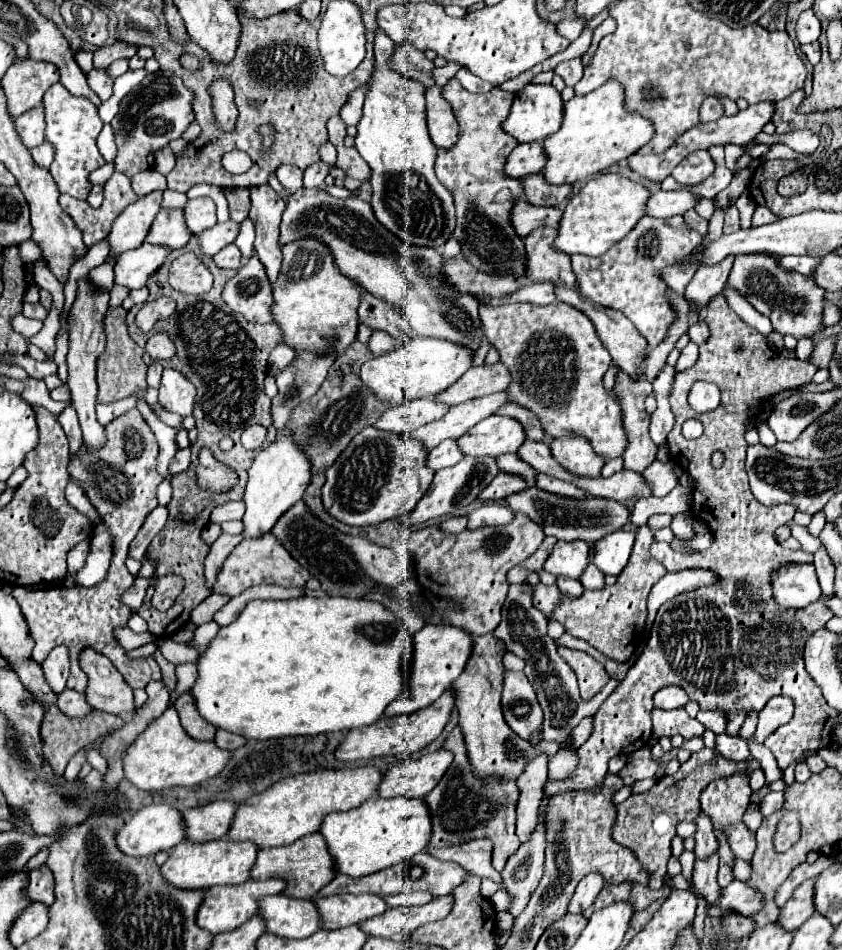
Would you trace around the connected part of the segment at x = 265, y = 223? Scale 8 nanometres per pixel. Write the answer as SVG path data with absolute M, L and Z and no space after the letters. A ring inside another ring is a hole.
M260 185L250 189L252 209L250 219L256 227L256 255L266 267L270 283L276 283L282 267L282 249L280 249L280 219L286 207L286 201L270 185Z

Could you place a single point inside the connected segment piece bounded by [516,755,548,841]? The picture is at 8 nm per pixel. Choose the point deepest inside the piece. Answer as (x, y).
(529, 783)

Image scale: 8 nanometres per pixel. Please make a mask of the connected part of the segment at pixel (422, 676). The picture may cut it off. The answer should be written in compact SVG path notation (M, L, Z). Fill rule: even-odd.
M448 623L422 627L418 633L414 633L414 659L412 659L412 669L408 673L410 675L408 695L406 695L406 699L404 699L404 695L400 695L396 701L392 701L386 707L384 715L396 715L396 713L410 715L418 709L432 705L454 683L454 679L464 671L464 667L472 655L472 649L474 649L472 633L462 627L448 625Z

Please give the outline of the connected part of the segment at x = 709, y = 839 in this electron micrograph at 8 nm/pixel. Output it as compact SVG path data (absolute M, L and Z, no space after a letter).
M702 813L700 819L696 821L696 825L698 825L698 831L694 835L694 839L696 839L694 855L698 859L708 859L718 851L716 837L714 837L714 831L712 831L712 823L708 823L708 817Z

